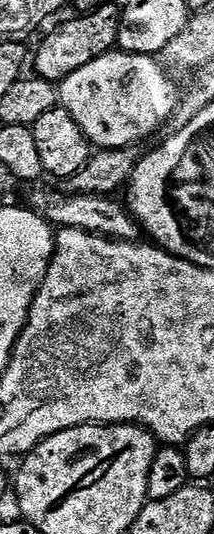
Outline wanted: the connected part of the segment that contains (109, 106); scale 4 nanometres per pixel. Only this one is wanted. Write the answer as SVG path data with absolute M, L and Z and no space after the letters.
M113 50L108 55L102 55L96 61L92 61L88 65L84 65L84 69L76 69L76 73L72 73L66 79L63 79L60 84L60 103L61 106L66 108L66 111L73 119L78 122L80 129L86 135L86 138L90 140L91 144L95 148L101 149L104 147L134 147L138 145L141 139L146 139L149 135L154 135L158 131L158 126L165 124L169 120L170 116L173 115L176 108L178 108L178 100L180 98L180 87L177 87L170 79L171 76L168 74L165 67L162 66L161 62L153 55L129 55L127 51Z

